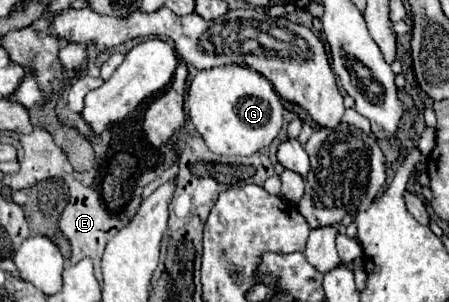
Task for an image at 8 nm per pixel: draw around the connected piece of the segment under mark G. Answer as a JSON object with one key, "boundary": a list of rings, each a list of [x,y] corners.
{"boundary":[[[237,64],[197,72],[189,86],[187,108],[195,130],[215,154],[251,156],[267,148],[283,124],[283,104],[273,84],[259,72]]]}

